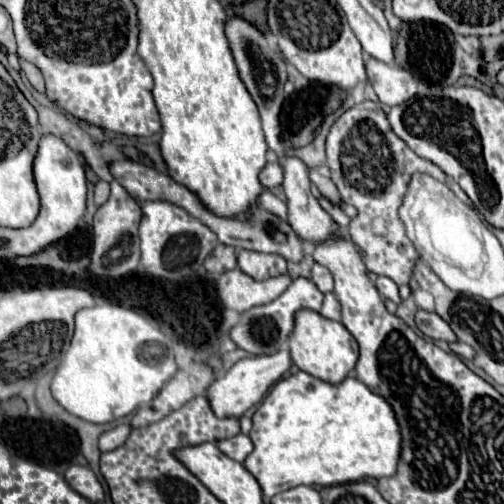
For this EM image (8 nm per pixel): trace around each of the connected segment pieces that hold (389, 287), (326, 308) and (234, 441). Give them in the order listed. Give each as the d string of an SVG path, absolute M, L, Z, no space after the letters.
M378 276L378 278L376 278L376 288L378 288L378 292L380 292L384 298L388 298L388 300L400 304L398 286L396 286L390 278L386 278L386 276Z
M328 292L324 296L324 306L322 306L320 314L326 316L326 318L330 318L330 320L340 320L340 306L338 306L338 300L334 298L332 292Z
M244 434L226 438L226 440L216 440L216 446L236 462L244 462L244 458L252 452L252 442Z

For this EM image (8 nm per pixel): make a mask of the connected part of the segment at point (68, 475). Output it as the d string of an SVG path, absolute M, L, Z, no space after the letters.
M70 466L66 472L64 472L64 478L66 482L80 494L84 496L86 500L90 502L98 502L104 498L104 492L102 492L102 486L100 482L96 480L94 472L88 468L88 466Z

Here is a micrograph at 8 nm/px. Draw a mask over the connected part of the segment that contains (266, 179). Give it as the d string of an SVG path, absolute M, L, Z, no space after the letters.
M268 162L268 164L262 168L262 172L260 172L258 178L260 178L260 184L262 184L264 188L280 186L280 184L282 184L282 168L280 168L280 164Z

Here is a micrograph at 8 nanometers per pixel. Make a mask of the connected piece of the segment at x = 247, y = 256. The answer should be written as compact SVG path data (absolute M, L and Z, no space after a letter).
M240 250L238 252L238 268L256 280L266 280L278 274L284 274L286 260L278 254L264 254L254 250Z

